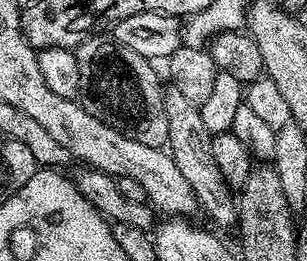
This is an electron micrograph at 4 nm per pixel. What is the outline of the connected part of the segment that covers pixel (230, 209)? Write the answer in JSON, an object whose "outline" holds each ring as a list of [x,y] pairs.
{"outline":[[[168,86],[164,88],[164,109],[168,131],[166,151],[174,158],[174,166],[178,166],[178,170],[185,175],[186,182],[190,182],[190,188],[194,190],[197,203],[217,224],[215,227],[235,229],[238,224],[238,200],[233,189],[229,188],[222,178],[222,170],[218,170],[214,162],[212,145],[214,133],[206,130],[206,126],[202,123],[200,106],[190,102],[190,98],[185,98],[177,88]]]}

